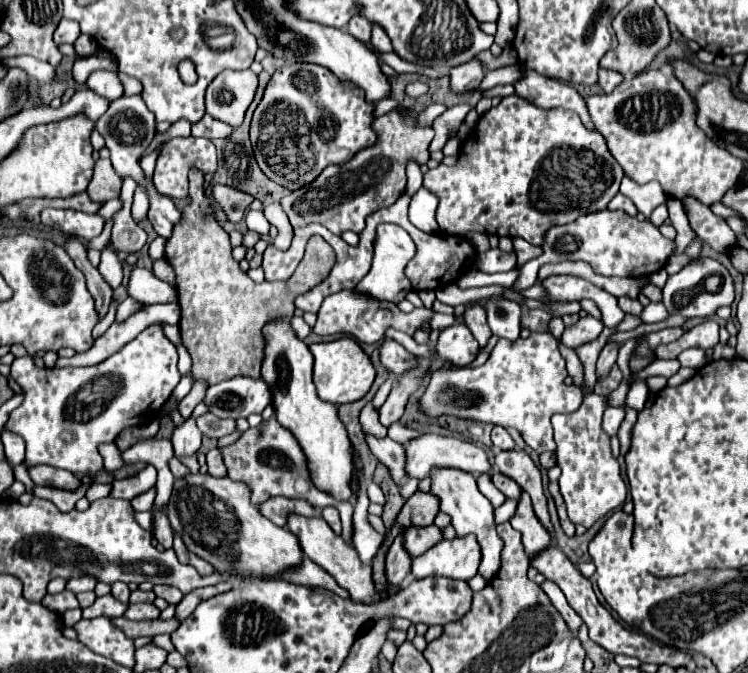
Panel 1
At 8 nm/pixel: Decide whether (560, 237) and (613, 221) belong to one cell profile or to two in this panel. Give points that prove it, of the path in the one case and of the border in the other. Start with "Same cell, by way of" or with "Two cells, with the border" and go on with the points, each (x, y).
Same cell, by way of (560, 233)

